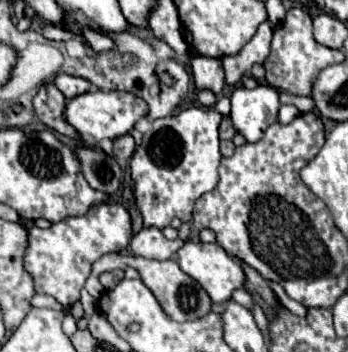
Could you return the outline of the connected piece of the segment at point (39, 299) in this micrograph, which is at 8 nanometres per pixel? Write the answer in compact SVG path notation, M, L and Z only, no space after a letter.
M36 294L31 301L33 307L47 307L47 308L56 308L57 310L62 310L64 314L70 313L70 309L62 306L58 303L52 296L43 294Z

